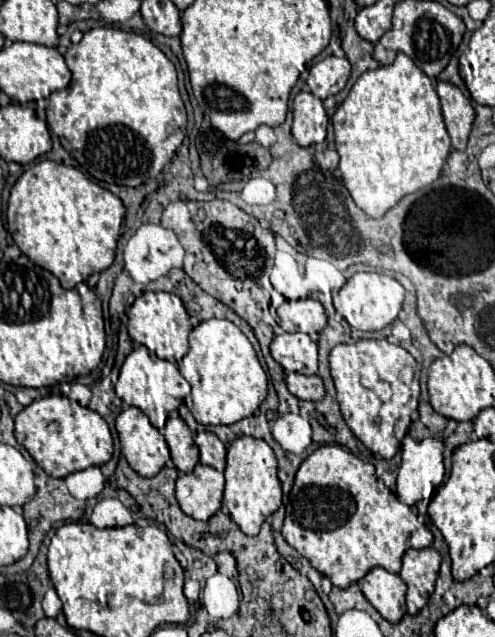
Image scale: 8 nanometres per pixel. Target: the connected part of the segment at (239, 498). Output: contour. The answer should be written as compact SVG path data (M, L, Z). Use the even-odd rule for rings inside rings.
M237 437L227 449L225 493L223 507L229 509L231 519L245 535L257 535L265 517L281 507L281 483L277 479L277 459L273 449L255 437Z

